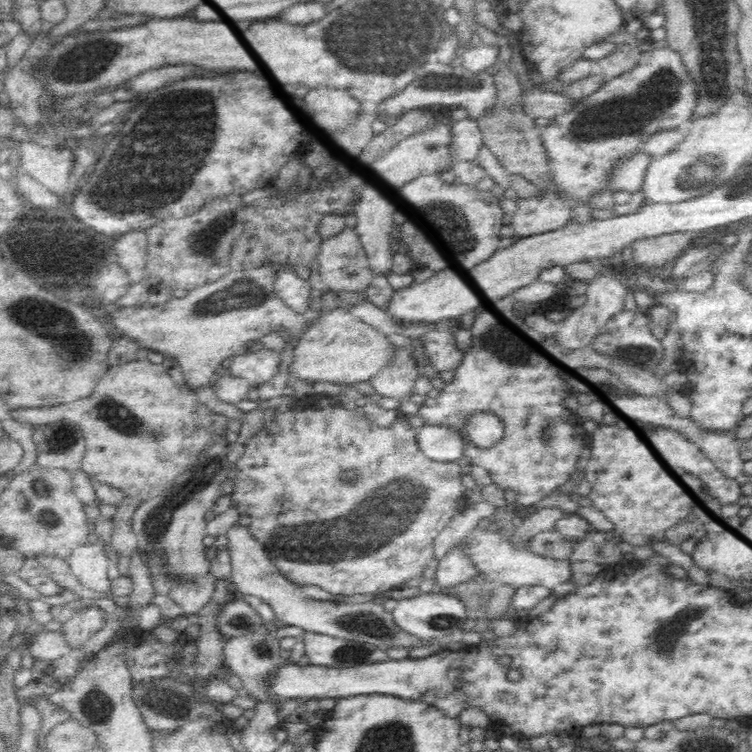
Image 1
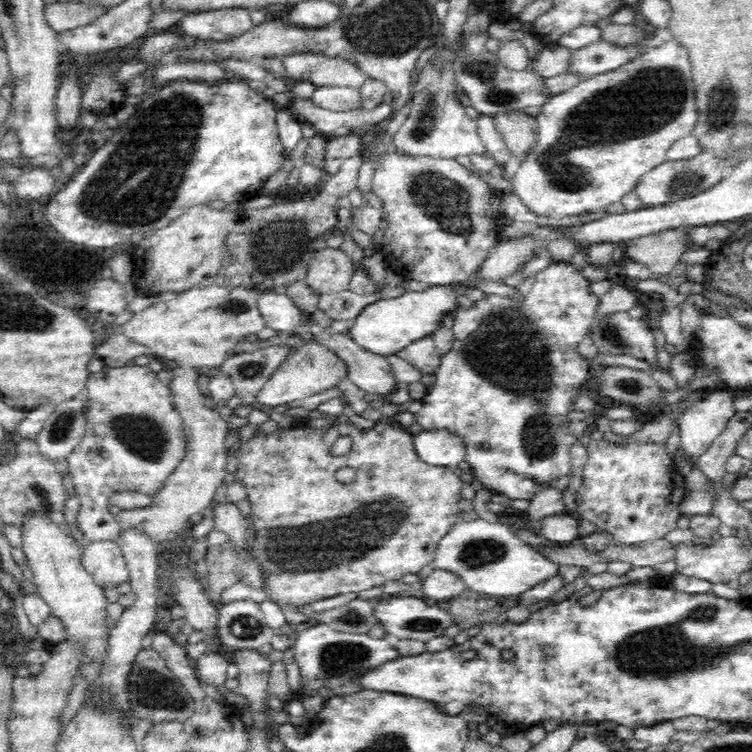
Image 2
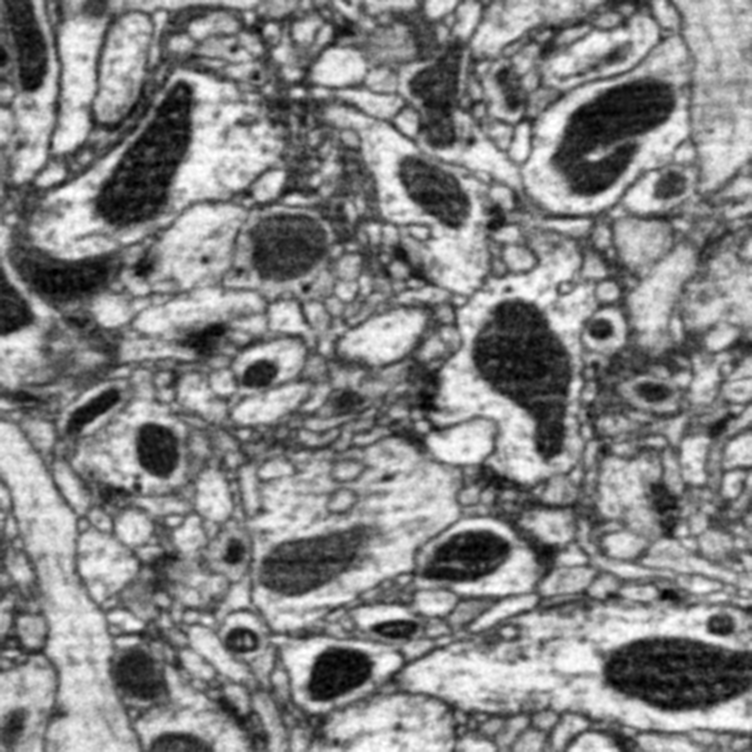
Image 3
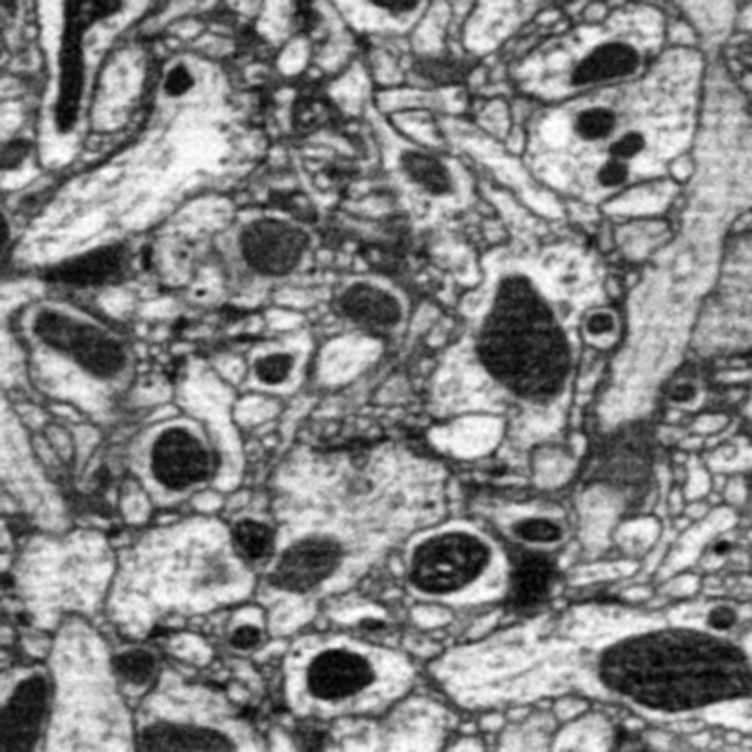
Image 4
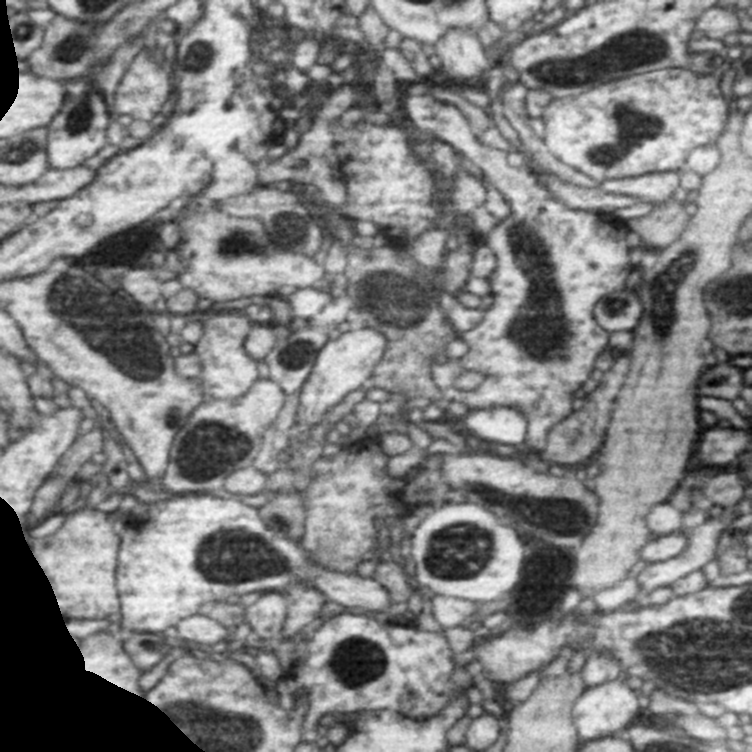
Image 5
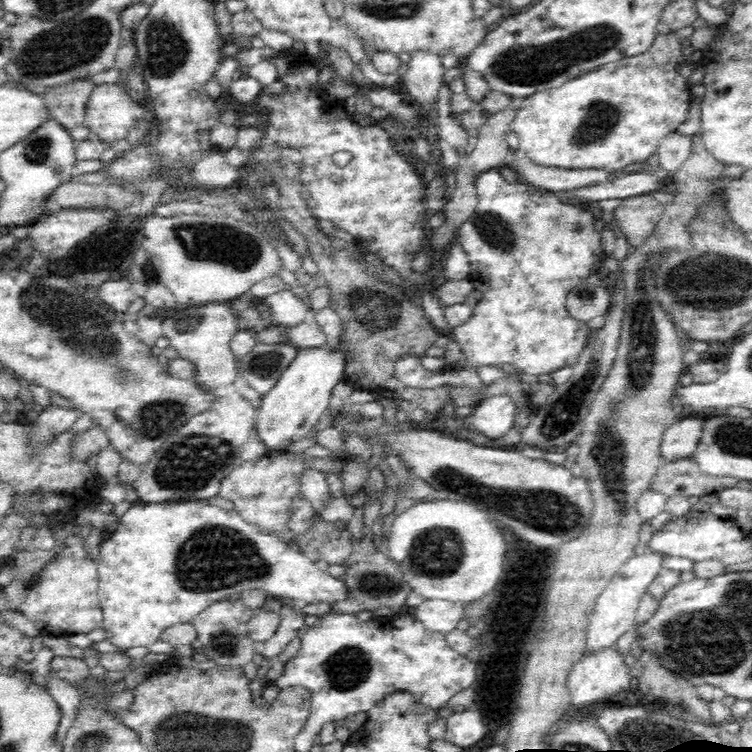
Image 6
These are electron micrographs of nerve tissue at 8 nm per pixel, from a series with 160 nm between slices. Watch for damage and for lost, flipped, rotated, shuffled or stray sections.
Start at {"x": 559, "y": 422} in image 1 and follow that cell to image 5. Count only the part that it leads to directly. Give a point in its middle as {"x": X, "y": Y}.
{"x": 539, "y": 343}

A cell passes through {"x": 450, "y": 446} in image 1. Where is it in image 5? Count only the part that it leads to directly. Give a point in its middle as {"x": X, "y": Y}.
{"x": 506, "y": 426}

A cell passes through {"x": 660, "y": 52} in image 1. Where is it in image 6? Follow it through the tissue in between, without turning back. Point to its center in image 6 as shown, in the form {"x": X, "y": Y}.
{"x": 614, "y": 117}

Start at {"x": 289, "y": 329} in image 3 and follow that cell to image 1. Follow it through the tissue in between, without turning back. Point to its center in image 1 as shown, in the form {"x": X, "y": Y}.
{"x": 295, "y": 292}

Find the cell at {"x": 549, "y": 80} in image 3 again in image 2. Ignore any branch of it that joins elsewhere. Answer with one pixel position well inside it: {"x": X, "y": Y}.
{"x": 596, "y": 60}

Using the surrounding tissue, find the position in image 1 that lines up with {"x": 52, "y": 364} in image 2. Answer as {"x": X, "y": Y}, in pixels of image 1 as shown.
{"x": 64, "y": 359}

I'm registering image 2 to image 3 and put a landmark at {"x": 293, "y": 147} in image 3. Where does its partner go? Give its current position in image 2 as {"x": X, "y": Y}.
{"x": 290, "y": 147}

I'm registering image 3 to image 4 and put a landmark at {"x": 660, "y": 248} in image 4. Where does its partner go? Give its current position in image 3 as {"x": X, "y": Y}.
{"x": 654, "y": 248}

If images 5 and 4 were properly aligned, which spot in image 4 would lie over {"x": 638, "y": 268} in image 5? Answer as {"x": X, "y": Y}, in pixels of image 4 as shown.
{"x": 617, "y": 283}

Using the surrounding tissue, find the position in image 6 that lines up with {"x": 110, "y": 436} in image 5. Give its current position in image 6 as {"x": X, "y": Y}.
{"x": 91, "y": 447}

